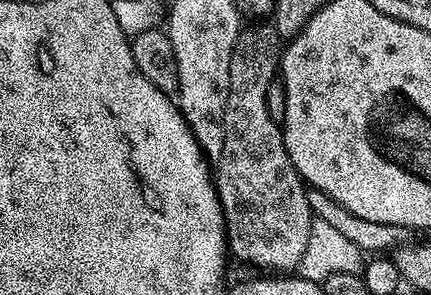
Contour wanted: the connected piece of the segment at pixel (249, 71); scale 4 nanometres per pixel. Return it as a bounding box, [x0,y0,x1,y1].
[214,23,314,271]

